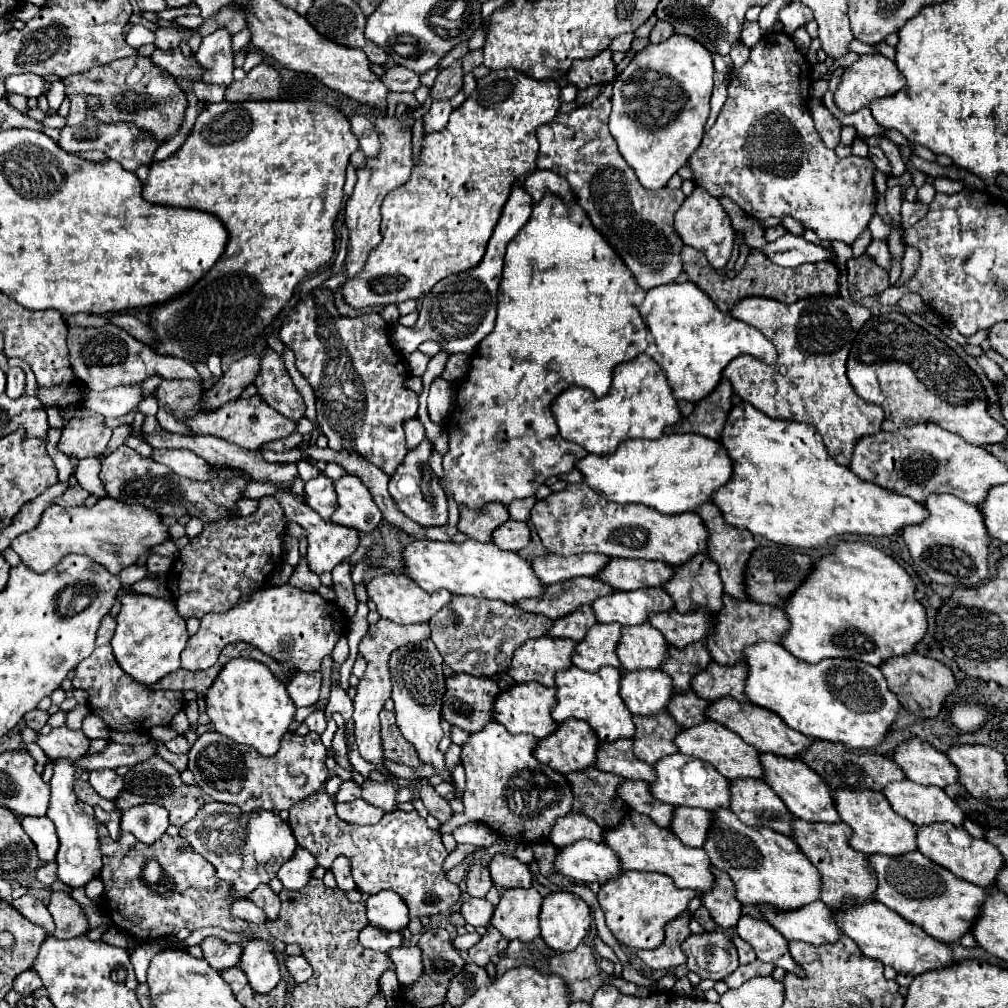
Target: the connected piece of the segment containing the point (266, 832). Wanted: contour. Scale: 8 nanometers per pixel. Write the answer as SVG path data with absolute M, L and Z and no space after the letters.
M222 802L204 804L198 814L180 828L180 836L188 840L200 856L214 864L222 880L232 882L234 898L246 898L258 884L268 884L298 846L290 826L278 814L268 810L246 814L238 806Z

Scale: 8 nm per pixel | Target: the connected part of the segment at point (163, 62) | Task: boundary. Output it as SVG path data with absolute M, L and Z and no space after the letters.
M172 48L172 50L156 50L152 56L152 62L174 74L180 80L194 80L194 82L202 82L206 76L206 68L202 68L202 64L194 58L194 54L184 56L180 48Z

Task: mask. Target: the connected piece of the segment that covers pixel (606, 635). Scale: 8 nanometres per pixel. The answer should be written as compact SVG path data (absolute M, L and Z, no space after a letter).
M594 624L588 636L576 646L572 664L588 672L598 672L606 664L620 668L620 660L616 656L616 646L620 644L620 638L620 624Z

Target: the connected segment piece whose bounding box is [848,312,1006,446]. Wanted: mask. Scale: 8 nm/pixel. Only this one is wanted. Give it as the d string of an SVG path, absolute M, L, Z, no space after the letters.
M886 312L886 314L872 316L862 326L862 330L858 332L850 348L848 380L860 398L884 408L886 420L882 424L882 430L886 432L894 432L902 426L932 422L948 432L960 434L966 442L976 446L990 446L1006 440L1006 428L1000 422L996 422L988 412L988 398L980 378L946 342L928 334L924 328L914 324L902 312Z

